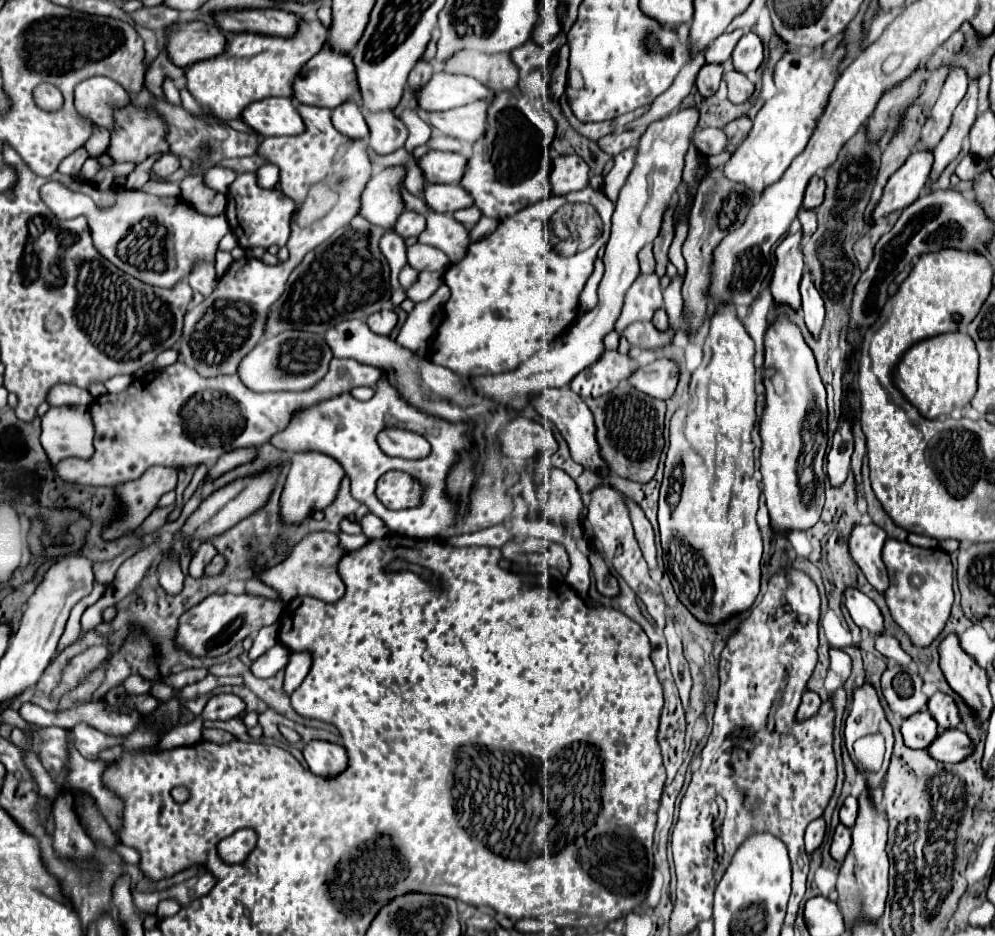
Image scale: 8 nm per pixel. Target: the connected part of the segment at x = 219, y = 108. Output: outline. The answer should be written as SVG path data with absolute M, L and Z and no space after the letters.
M303 20L299 32L293 38L243 32L229 42L225 54L193 64L185 74L185 88L217 124L225 124L229 120L241 118L241 112L251 102L269 96L291 96L297 72L301 72L305 62L311 60L325 42L327 30L319 20Z

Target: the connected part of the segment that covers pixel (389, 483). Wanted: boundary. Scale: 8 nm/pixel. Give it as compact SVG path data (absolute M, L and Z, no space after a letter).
M387 472L377 482L377 496L391 510L417 506L421 492L423 488L419 482L405 472Z

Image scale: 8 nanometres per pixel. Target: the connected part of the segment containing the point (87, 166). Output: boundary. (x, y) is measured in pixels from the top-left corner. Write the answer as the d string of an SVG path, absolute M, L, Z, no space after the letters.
M89 157L81 168L81 174L86 180L91 180L102 168L97 159Z

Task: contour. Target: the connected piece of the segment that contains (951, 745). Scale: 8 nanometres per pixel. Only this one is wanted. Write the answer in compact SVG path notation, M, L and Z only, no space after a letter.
M947 730L939 734L927 750L939 762L959 762L973 754L973 742L963 730Z

